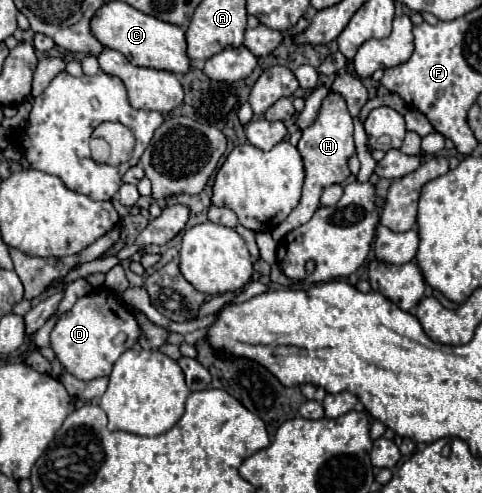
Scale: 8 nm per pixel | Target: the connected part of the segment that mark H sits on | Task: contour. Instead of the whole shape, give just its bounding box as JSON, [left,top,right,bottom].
[271,93,355,241]

